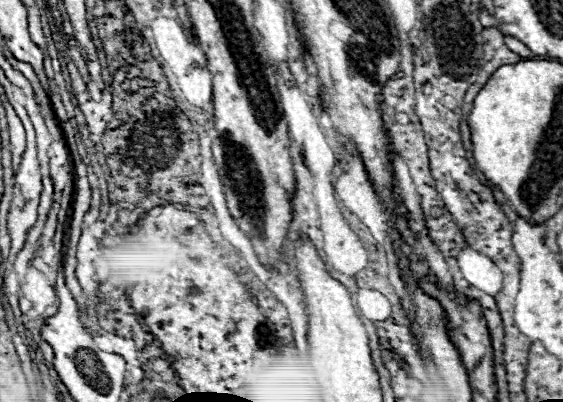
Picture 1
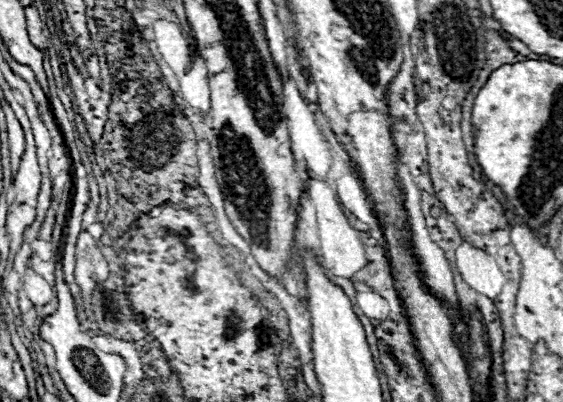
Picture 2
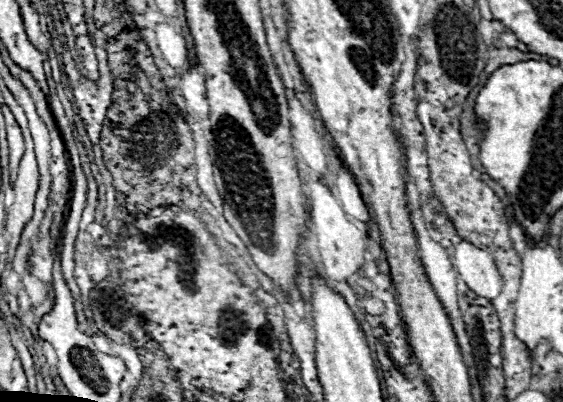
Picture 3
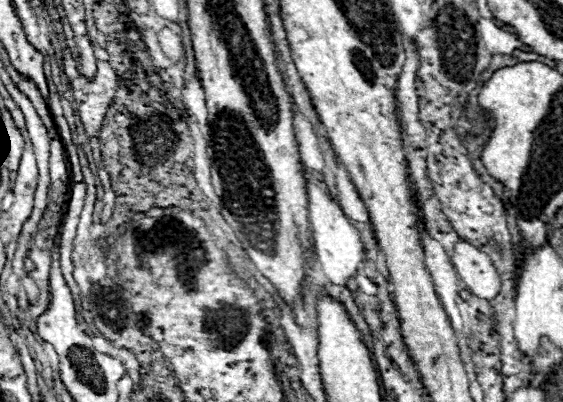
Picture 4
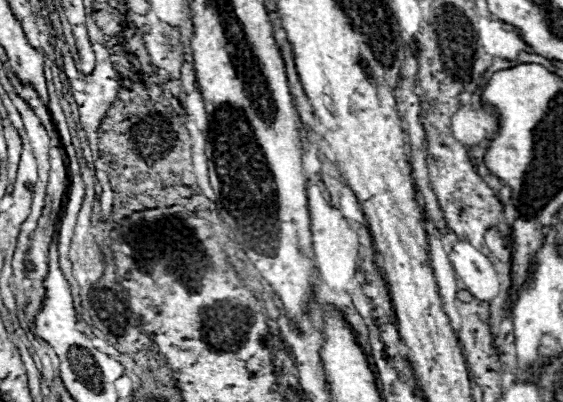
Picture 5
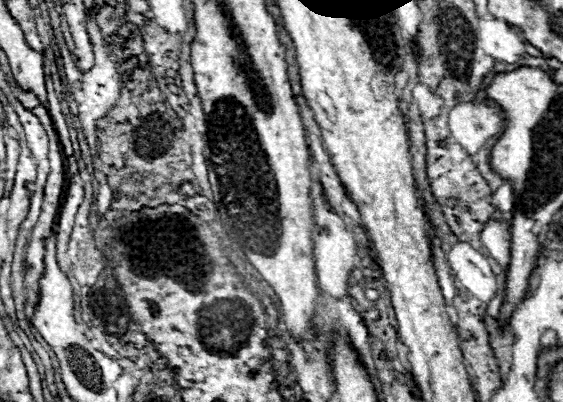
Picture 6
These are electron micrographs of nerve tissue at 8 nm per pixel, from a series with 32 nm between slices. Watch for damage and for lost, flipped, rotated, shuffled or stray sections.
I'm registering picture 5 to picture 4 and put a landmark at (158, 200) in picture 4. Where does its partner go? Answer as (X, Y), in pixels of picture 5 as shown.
(158, 200)

